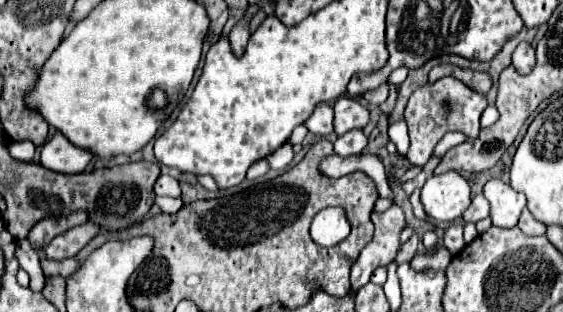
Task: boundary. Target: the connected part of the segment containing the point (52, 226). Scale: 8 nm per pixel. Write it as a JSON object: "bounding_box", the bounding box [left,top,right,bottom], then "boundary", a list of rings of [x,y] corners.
{"bounding_box":[27,212,87,258],"boundary":[[[73,212],[69,216],[63,216],[63,218],[45,218],[41,222],[37,222],[29,234],[27,234],[27,240],[29,244],[35,248],[35,252],[39,254],[39,258],[45,258],[45,246],[57,236],[57,234],[63,234],[65,230],[73,228],[73,226],[79,226],[79,224],[85,224],[87,222],[87,214],[85,212]]]}

